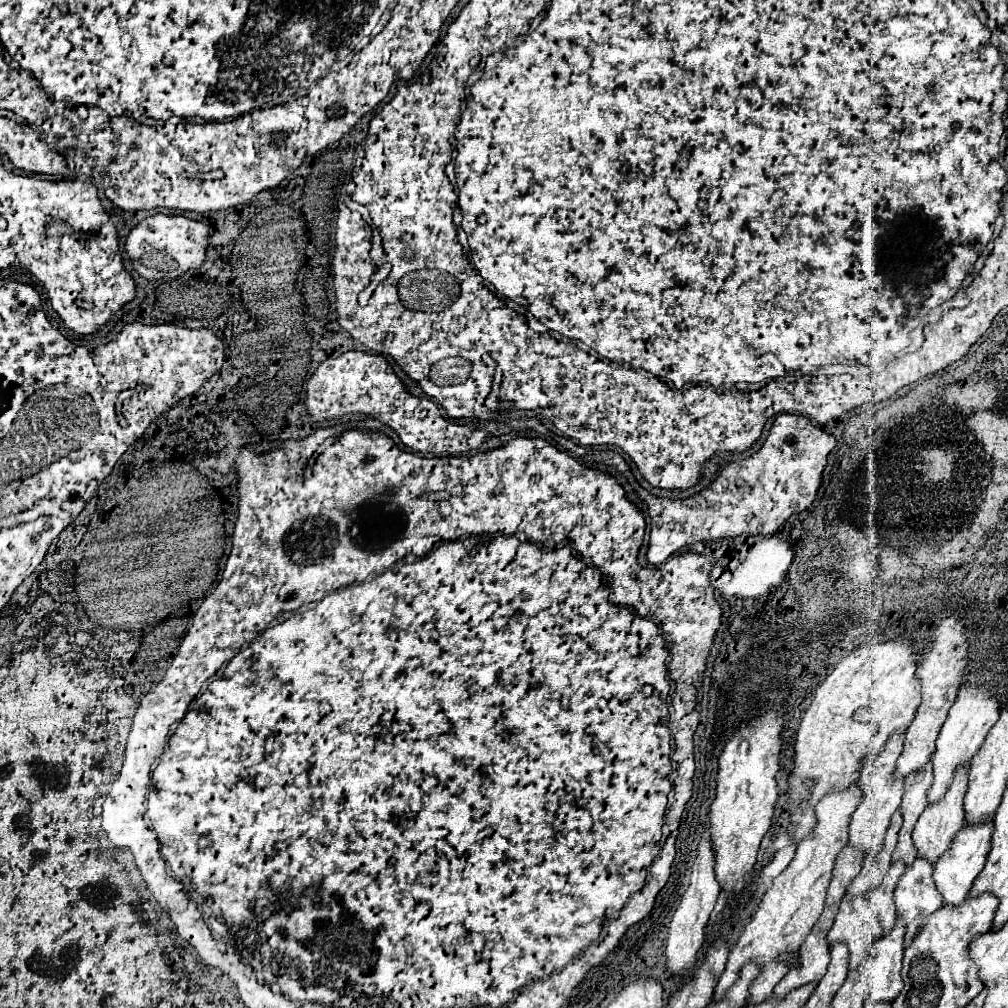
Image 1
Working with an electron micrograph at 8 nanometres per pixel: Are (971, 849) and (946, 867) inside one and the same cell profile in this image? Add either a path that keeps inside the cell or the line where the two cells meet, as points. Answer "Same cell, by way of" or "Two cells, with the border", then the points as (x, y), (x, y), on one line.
Same cell, by way of (959, 860)

